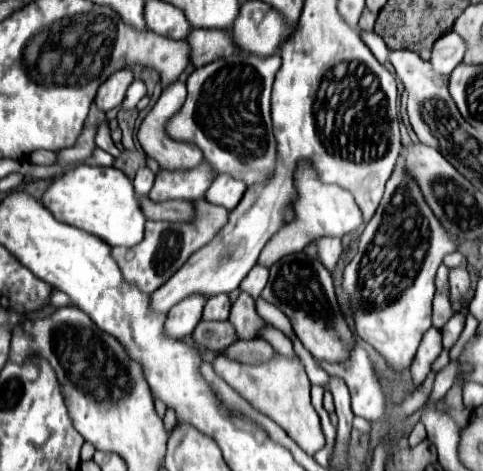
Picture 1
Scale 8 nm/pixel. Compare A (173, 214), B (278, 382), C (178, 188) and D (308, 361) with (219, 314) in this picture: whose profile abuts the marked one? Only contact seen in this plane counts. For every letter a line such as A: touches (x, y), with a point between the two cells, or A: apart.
A: apart
B: apart
C: apart
D: apart

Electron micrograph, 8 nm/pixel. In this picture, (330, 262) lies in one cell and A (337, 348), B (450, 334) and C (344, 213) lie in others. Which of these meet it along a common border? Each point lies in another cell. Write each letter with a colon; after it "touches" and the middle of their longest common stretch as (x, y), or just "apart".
A: touches (325, 266)
B: apart
C: touches (329, 236)

